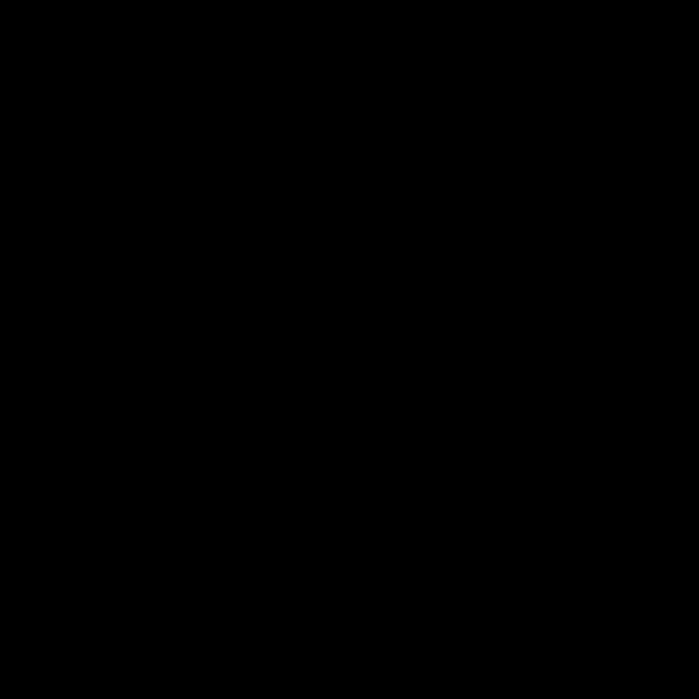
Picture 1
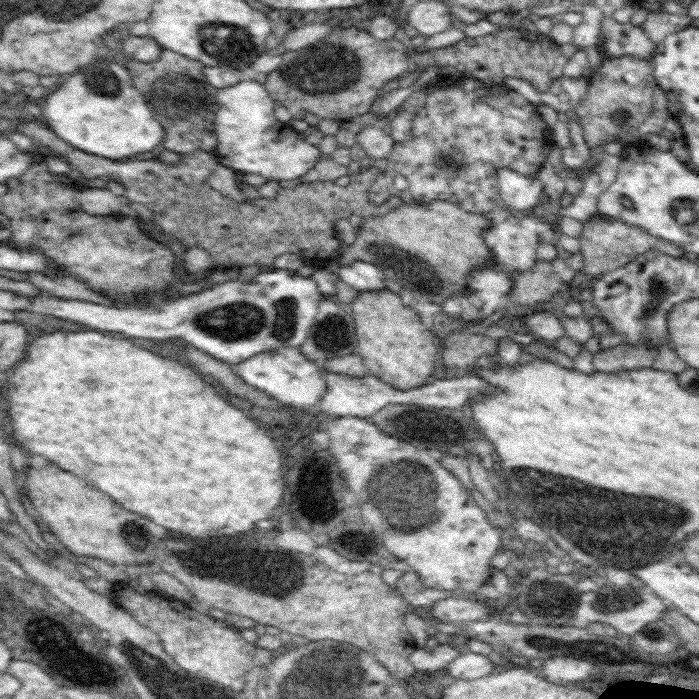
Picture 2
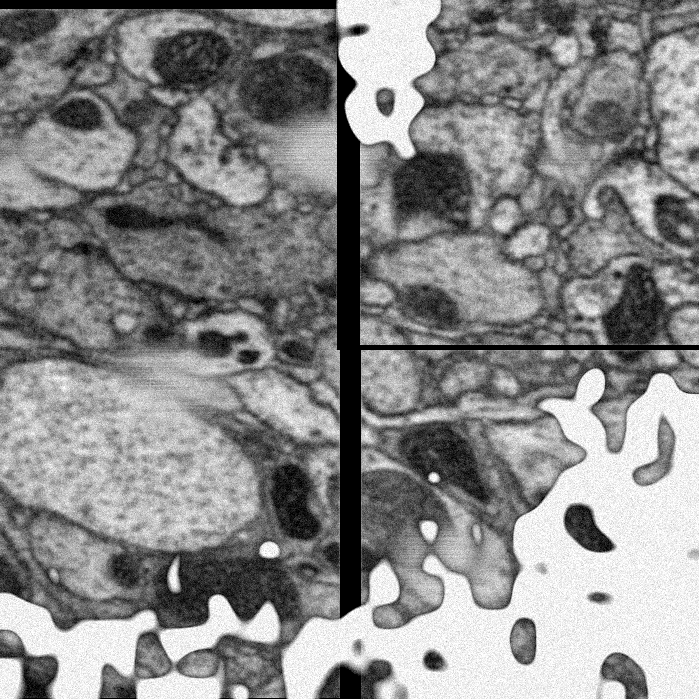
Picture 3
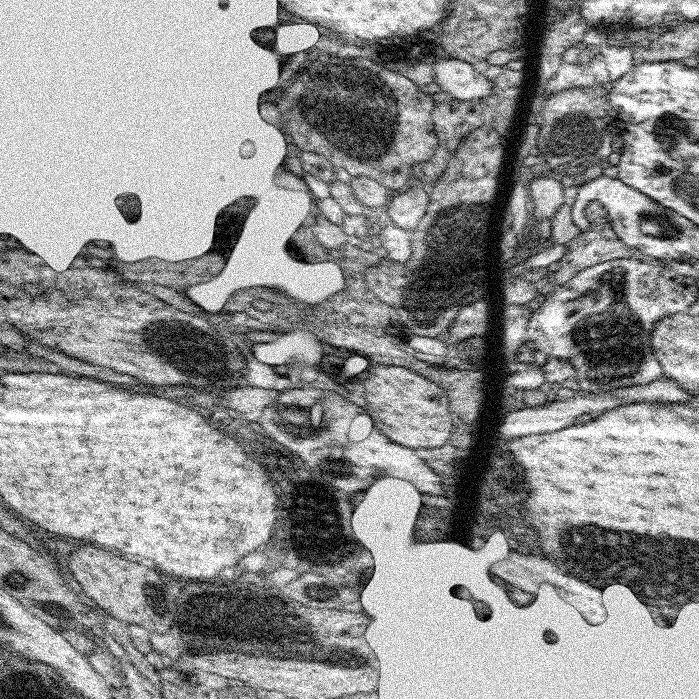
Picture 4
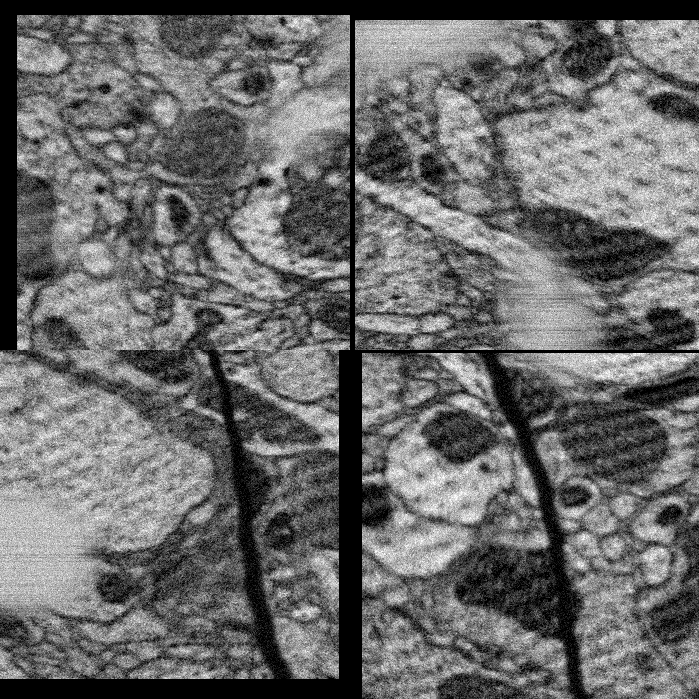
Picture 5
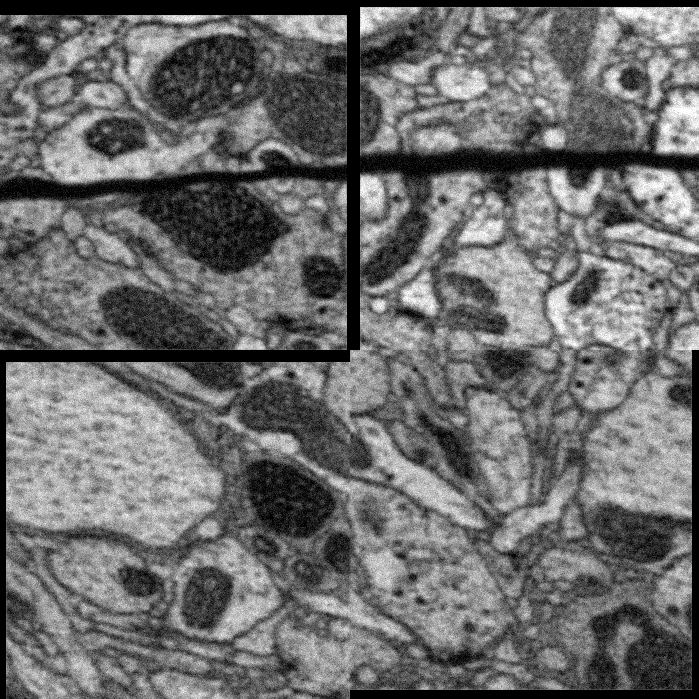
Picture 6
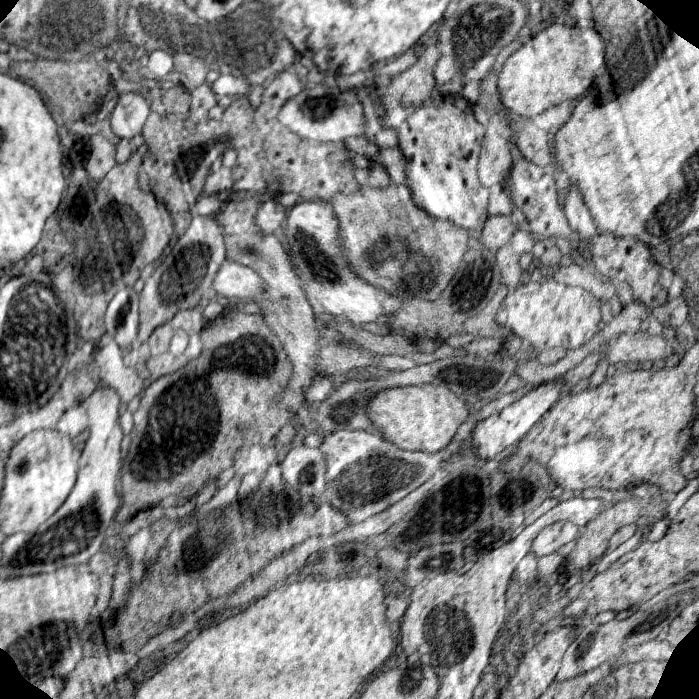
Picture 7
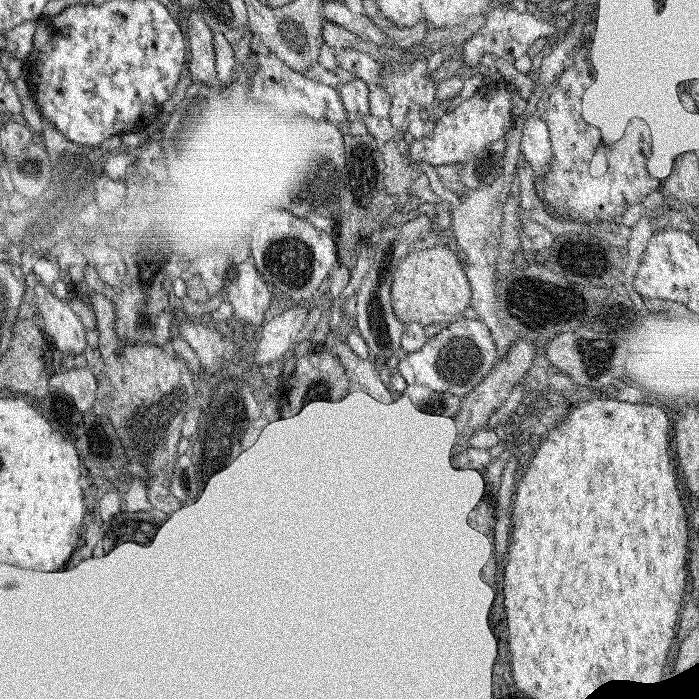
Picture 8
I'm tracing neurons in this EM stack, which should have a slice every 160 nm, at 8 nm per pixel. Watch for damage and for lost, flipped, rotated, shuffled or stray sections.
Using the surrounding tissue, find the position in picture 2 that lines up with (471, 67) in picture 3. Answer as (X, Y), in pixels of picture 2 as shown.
(484, 47)

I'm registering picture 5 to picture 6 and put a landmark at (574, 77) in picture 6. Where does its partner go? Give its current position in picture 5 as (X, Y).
(186, 72)

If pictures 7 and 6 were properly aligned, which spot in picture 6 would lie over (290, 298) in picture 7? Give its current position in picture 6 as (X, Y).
(390, 263)

